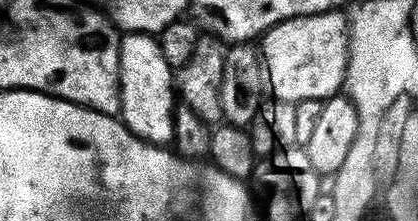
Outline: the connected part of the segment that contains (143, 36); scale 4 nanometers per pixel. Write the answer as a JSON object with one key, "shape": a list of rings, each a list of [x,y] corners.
{"shape":[[[132,33],[130,36],[124,37],[123,47],[119,53],[119,67],[117,68],[117,84],[115,85],[115,100],[113,103],[113,121],[116,126],[119,127],[123,136],[130,139],[136,145],[146,146],[149,148],[155,148],[151,146],[163,146],[166,147],[171,140],[171,126],[174,124],[177,117],[177,111],[175,111],[175,100],[177,102],[177,86],[173,81],[173,70],[165,64],[165,56],[161,56],[161,48],[159,47],[158,37],[152,36],[150,33]]]}

